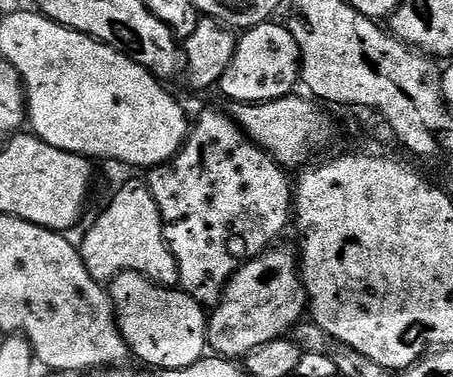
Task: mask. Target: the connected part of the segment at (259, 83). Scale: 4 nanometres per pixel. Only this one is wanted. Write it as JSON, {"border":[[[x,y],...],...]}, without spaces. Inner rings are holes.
{"border":[[[276,20],[267,21],[264,25],[256,25],[254,29],[244,30],[237,37],[235,55],[231,63],[227,63],[227,71],[223,71],[219,82],[219,90],[225,97],[230,97],[230,102],[242,105],[254,105],[255,103],[267,103],[275,99],[283,99],[298,88],[301,75],[301,56],[299,47],[291,35],[291,31],[284,24],[277,25]]]}

